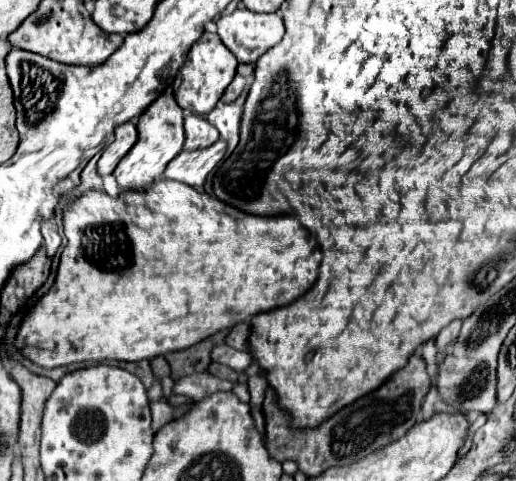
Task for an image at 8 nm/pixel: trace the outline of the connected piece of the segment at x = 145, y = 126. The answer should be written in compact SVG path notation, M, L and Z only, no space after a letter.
M164 92L162 96L158 96L158 100L154 100L150 104L150 108L146 108L146 112L140 116L140 120L136 124L138 144L134 144L134 148L130 150L130 156L126 156L126 160L122 160L122 164L118 164L118 168L114 168L114 172L112 172L118 180L120 190L146 190L154 180L162 178L166 164L178 152L182 152L182 144L184 144L182 112L184 110L176 104L174 94L170 94L170 92Z

